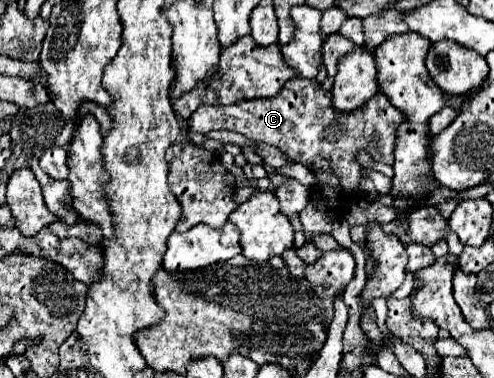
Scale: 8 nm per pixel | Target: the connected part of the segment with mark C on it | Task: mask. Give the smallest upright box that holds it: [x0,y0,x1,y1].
[187,77,405,265]

